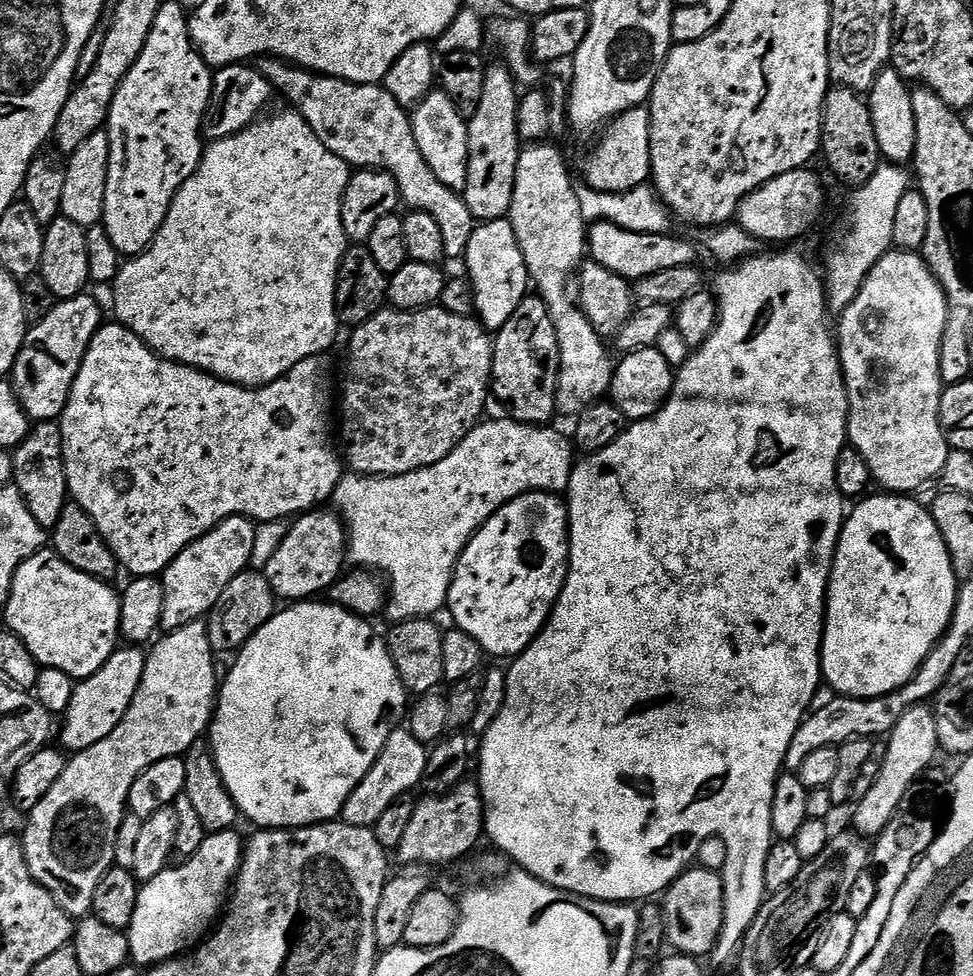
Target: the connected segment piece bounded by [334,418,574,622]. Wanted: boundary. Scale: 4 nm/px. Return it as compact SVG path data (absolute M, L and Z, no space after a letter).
M511 418L503 419L485 419L477 424L476 429L451 454L434 466L401 476L341 475L334 504L337 504L335 507L346 525L348 556L351 563L352 560L356 563L353 565L375 570L386 577L390 585L386 616L392 622L432 618L439 608L447 605L452 571L456 569L462 550L472 541L472 535L499 508L506 506L506 502L527 492L567 493L574 467L573 441L555 432L552 426L519 424Z

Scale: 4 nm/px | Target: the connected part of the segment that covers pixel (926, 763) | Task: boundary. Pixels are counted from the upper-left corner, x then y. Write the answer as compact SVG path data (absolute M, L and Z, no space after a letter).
M931 707L912 708L902 714L898 726L894 726L894 730L887 737L884 758L880 762L880 773L874 786L870 786L870 790L866 790L866 794L859 797L860 805L856 808L854 825L859 835L875 838L884 831L884 827L894 818L902 798L906 798L906 790L910 790L910 786L923 777L920 775L931 766L939 748L936 713Z

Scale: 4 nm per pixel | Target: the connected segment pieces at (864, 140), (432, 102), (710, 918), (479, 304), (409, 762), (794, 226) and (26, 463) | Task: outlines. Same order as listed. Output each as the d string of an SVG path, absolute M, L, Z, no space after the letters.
M839 86L829 87L826 98L824 99L824 117L820 127L822 137L822 157L828 163L828 168L844 184L849 184L849 189L860 188L870 178L874 178L876 171L880 169L882 157L878 146L878 134L874 134L874 118L868 109L868 101L863 95L849 88Z
M433 90L417 108L411 109L410 119L414 142L422 150L422 158L438 174L438 182L446 182L450 190L463 193L468 177L468 120L460 107L442 90Z
M699 866L689 867L680 873L680 877L673 882L662 896L664 909L664 921L666 922L666 934L668 944L681 956L695 956L704 958L704 955L715 953L716 944L721 936L725 935L724 928L724 880L725 877L714 870L706 870Z
M486 220L476 227L470 238L467 260L466 276L472 282L476 316L489 333L495 334L502 326L506 326L506 322L510 322L510 314L518 310L530 292L530 277L511 220Z
M407 727L396 728L394 734L386 738L386 746L382 746L382 754L378 754L378 762L374 762L370 774L366 774L366 778L358 782L354 794L346 798L346 806L342 813L343 823L359 828L375 829L378 818L382 818L382 813L389 806L394 806L398 798L416 790L412 788L421 787L428 753L426 745L418 742L418 738L414 738L414 734L409 732Z
M808 166L795 168L754 190L740 205L740 229L758 242L765 240L768 246L788 246L791 240L806 235L824 212L824 184L812 170Z
M40 422L29 431L26 439L12 452L12 479L30 514L34 514L34 522L46 530L55 528L58 518L62 518L62 510L70 503L59 423Z

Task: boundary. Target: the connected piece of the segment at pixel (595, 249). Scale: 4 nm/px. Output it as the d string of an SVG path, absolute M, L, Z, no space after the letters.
M605 220L595 221L586 232L586 248L591 259L621 276L623 280L635 282L650 274L658 274L662 270L670 270L670 266L686 266L696 264L696 248L688 240L679 240L673 234L655 232L642 234L634 230L626 230L617 224Z

